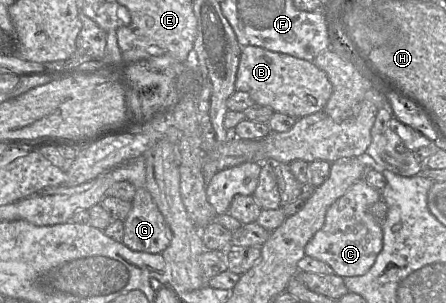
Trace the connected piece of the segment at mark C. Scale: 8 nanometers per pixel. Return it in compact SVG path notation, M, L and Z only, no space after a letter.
M364 178L355 182L326 213L323 227L312 237L305 247L305 255L327 263L335 274L344 278L362 276L374 264L383 247L382 224L378 223L371 214L370 207L382 199L381 191L369 185Z

